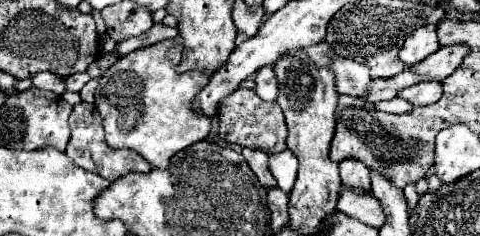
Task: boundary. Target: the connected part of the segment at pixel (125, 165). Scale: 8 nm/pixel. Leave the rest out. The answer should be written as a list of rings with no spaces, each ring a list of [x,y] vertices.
[[[79,103],[73,107],[73,113],[69,117],[69,127],[71,127],[71,139],[69,145],[65,149],[65,155],[79,165],[85,171],[97,173],[107,181],[117,181],[119,177],[139,171],[139,173],[149,173],[151,165],[141,159],[141,155],[137,155],[135,151],[129,149],[111,149],[105,139],[103,139],[103,125],[101,125],[101,115],[95,109],[95,105],[87,105],[87,103]]]

